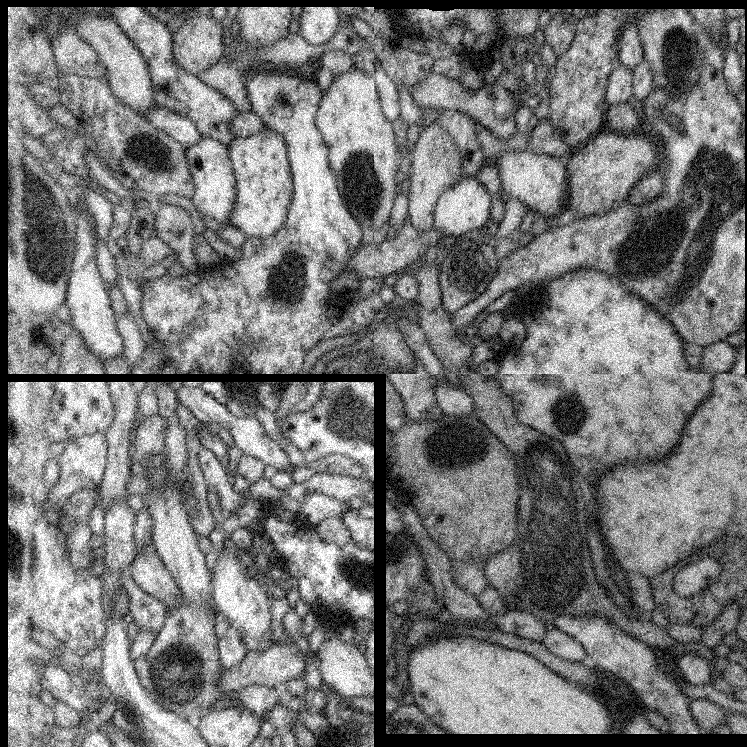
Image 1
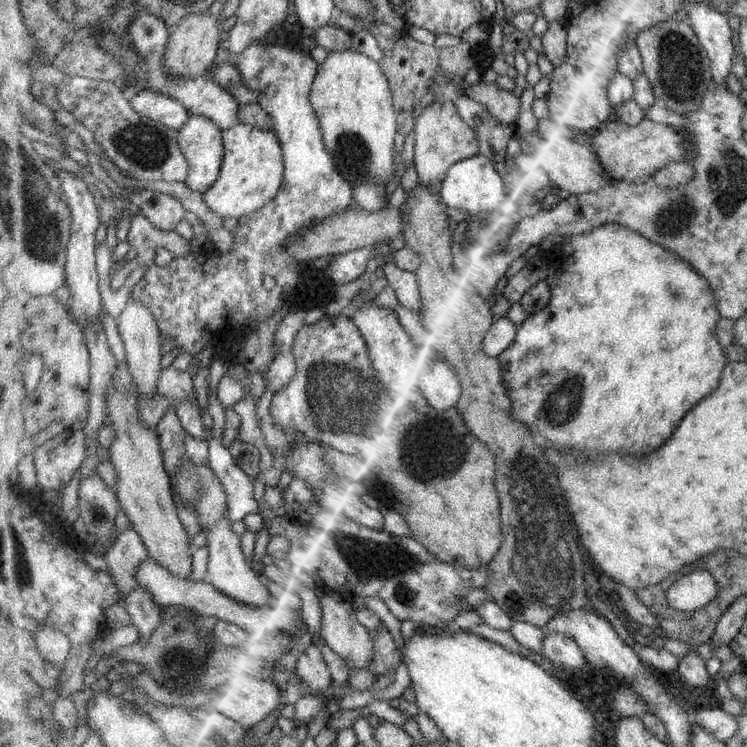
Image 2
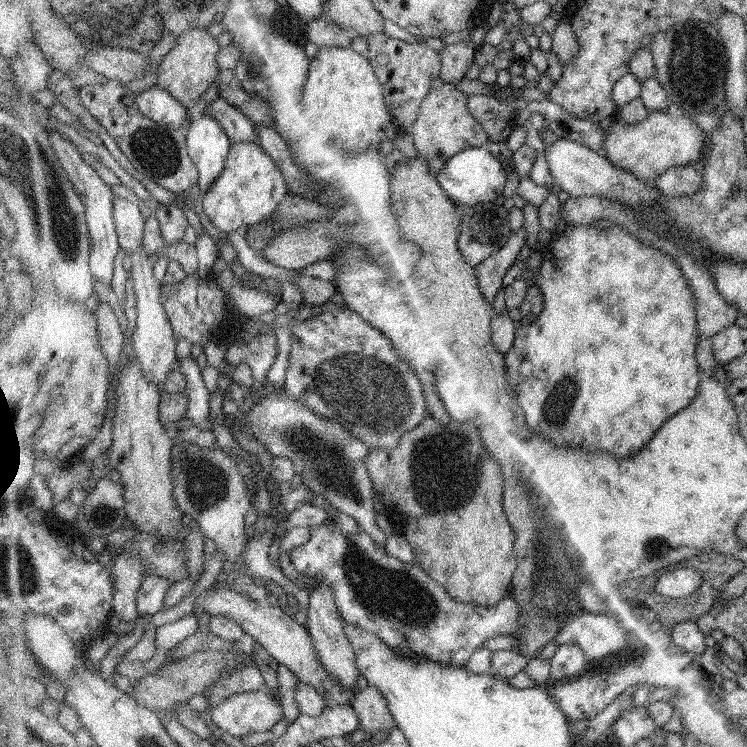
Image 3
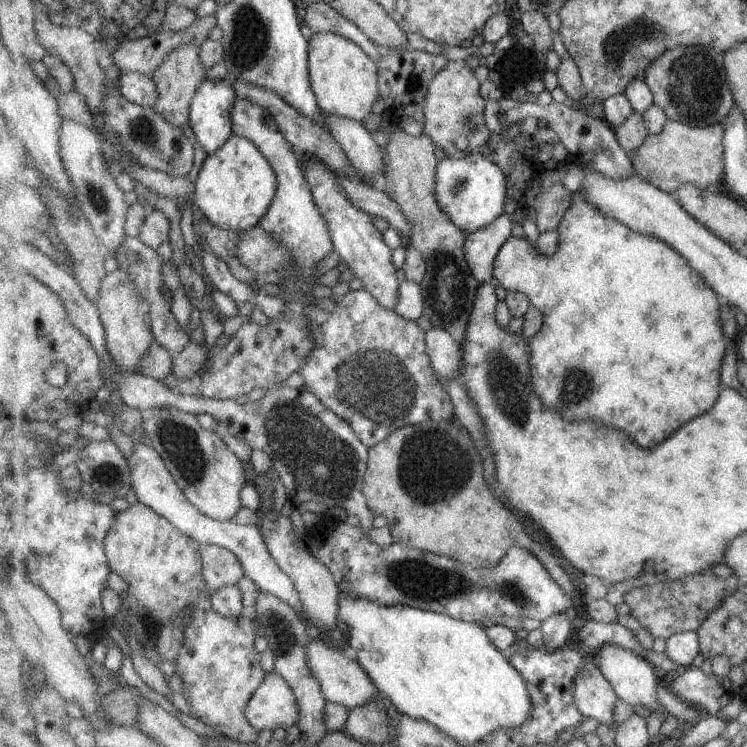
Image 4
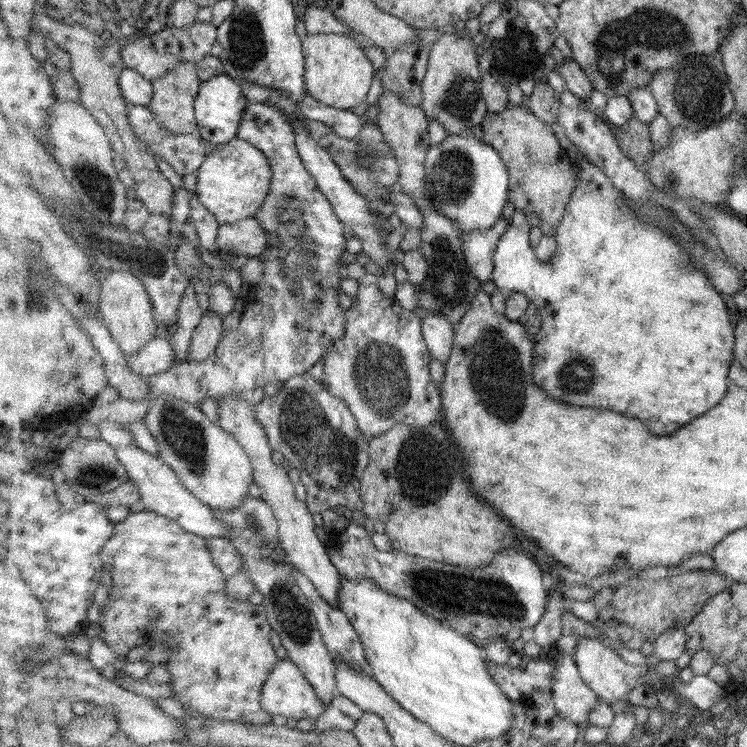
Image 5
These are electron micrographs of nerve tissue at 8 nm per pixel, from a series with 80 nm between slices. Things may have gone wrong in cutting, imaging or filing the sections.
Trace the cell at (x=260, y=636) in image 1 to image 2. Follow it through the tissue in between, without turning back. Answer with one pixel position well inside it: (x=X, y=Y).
(x=198, y=486)

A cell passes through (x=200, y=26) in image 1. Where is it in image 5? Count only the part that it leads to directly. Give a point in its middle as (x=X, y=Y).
(x=175, y=103)

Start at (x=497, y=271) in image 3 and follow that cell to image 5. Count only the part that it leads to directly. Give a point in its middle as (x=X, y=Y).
(x=609, y=496)

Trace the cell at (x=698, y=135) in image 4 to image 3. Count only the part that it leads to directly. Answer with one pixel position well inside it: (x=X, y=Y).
(x=666, y=139)

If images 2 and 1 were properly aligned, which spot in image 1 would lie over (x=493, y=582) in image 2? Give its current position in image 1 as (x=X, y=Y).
(x=501, y=575)

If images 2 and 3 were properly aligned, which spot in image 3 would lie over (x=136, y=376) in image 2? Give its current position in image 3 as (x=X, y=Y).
(x=150, y=391)

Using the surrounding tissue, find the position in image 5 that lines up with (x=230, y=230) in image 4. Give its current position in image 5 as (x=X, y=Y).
(x=234, y=220)

